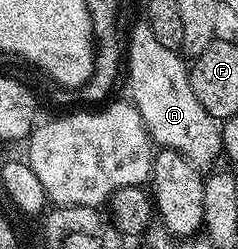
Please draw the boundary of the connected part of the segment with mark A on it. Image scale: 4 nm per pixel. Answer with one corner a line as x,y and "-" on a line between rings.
140,22
129,32
129,44
127,40
127,66
129,62
129,92
131,103
139,110
143,118
143,126
149,131
149,139
154,145
161,148
170,148
183,158
187,158
199,170
209,170
214,167
217,155
222,155
221,124
216,118
203,108
202,103
195,98
189,81
190,65
183,59
180,51
161,45
151,31
148,22

